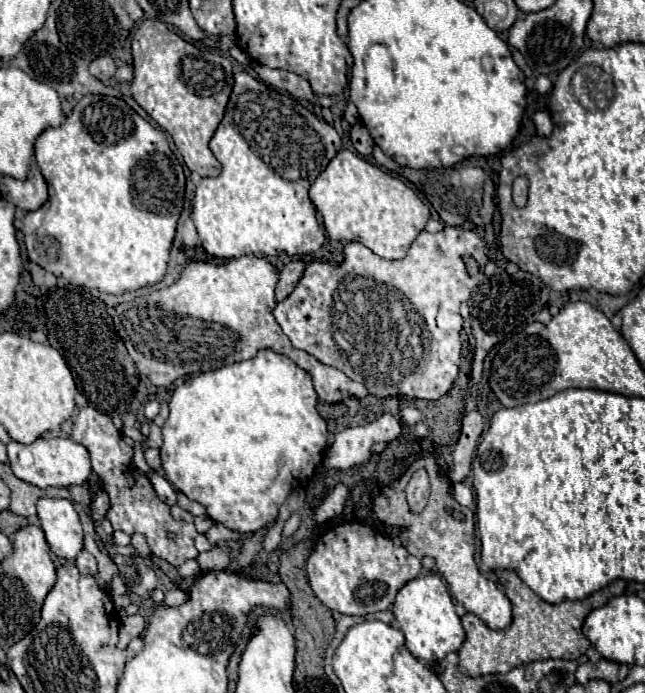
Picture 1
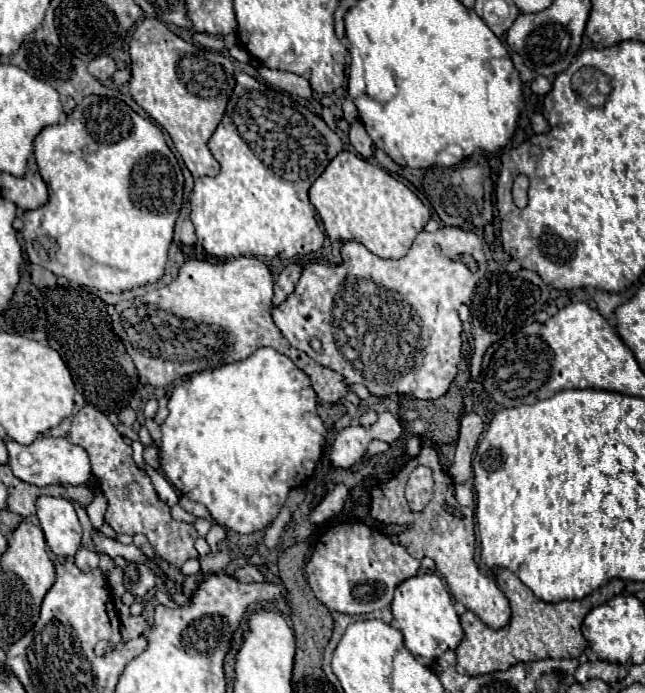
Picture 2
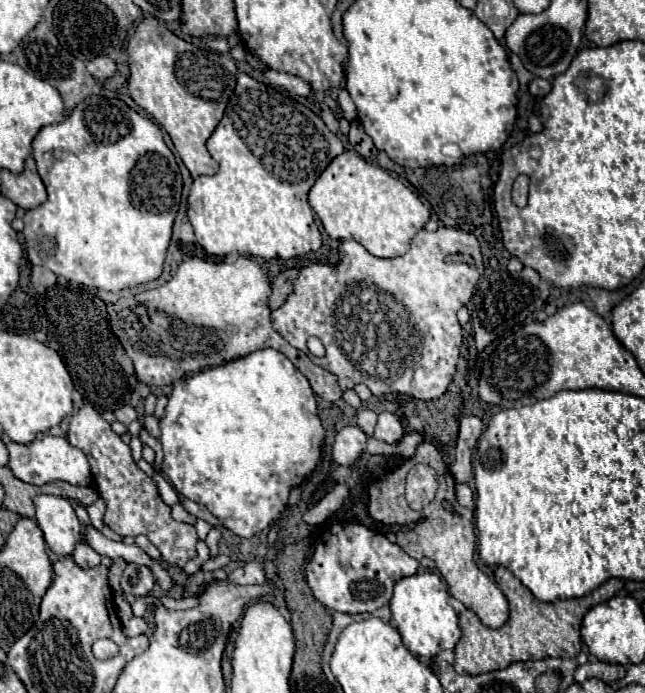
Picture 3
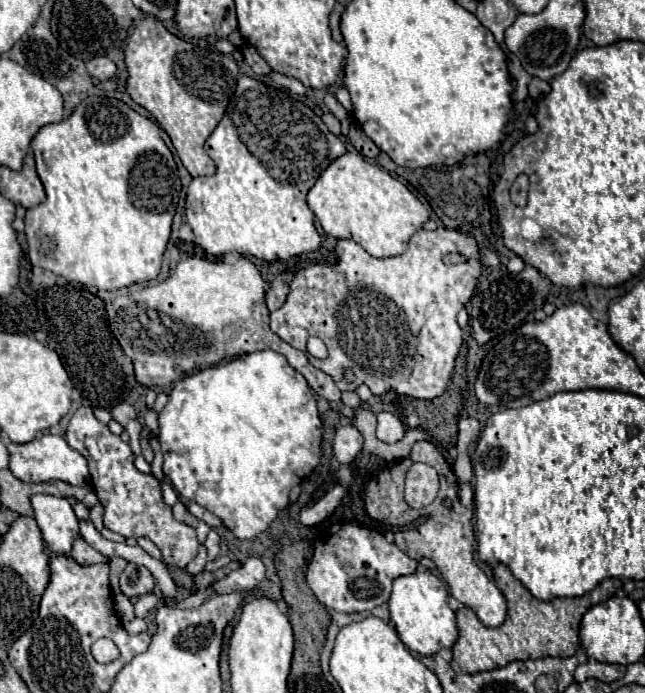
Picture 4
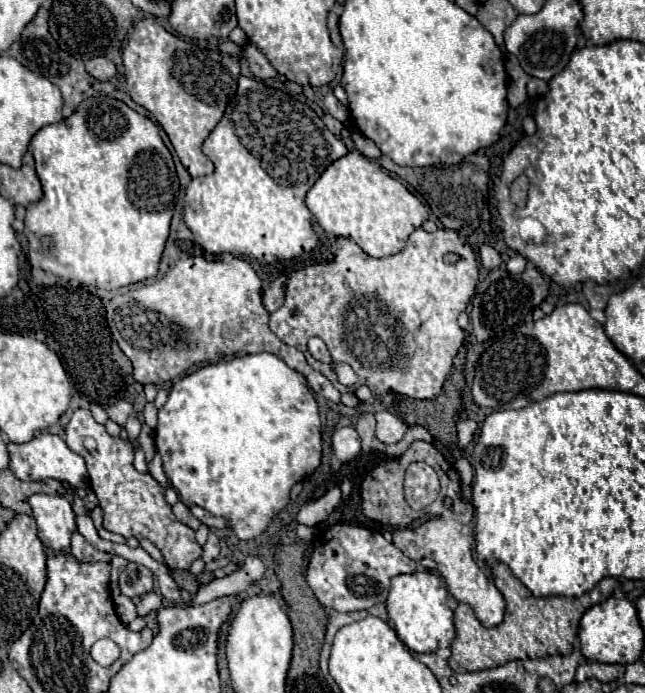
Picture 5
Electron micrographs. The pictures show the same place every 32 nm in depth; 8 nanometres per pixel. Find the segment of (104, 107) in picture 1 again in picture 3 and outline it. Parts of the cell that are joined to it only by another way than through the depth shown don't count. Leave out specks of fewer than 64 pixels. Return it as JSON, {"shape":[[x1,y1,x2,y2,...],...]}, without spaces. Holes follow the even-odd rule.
{"shape":[[88,96,72,110,72,114,64,122,44,126,36,134,36,138,32,142,32,150,34,150,38,174,46,186,46,192,48,192,48,200,44,204,28,210,24,216,24,224,26,224,24,238,26,238,26,248,28,248,28,260,34,266,44,266,44,268,52,270,56,276,64,276,68,282,94,286,98,290,108,290,108,292,120,292,122,288,132,288,132,286,156,280,162,274,166,248,168,248,168,242,172,236,172,222,174,222,174,216,176,216,176,210,180,204,180,194,182,194,182,176,180,176,178,164,174,160,174,154,170,152,170,148,166,146,166,142,162,138,162,130,152,120,140,116,136,110,132,110,128,104,124,104,118,98]]}

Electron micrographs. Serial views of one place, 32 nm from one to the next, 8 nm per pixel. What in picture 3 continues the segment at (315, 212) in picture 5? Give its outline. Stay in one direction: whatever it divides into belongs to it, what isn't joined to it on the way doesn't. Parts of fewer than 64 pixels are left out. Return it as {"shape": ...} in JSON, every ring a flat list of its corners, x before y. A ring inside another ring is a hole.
{"shape":[[358,152,336,156,308,192,308,204,334,240,356,240,372,256,394,258,410,248,410,240,430,218,428,208,400,180]]}

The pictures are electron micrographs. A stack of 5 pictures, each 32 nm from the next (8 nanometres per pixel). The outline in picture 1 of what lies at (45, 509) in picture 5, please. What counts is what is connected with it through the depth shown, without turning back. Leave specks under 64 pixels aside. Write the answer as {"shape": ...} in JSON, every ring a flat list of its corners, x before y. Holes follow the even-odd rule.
{"shape":[[40,498,36,508,50,550,58,558,76,558,82,550,82,524,74,504,64,498]]}

